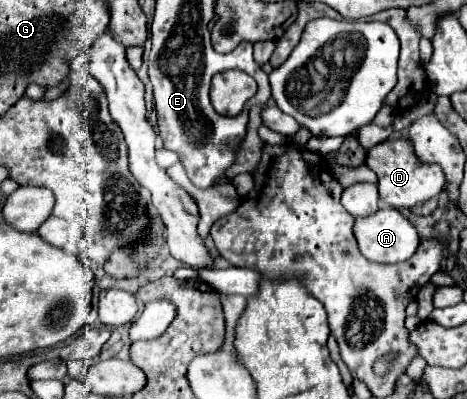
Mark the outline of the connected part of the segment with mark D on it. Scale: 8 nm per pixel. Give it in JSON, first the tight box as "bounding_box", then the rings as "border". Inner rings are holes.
{"bounding_box":[366,132,446,208],"border":[[[402,132],[400,136],[392,136],[392,138],[376,144],[374,148],[370,148],[366,166],[370,170],[374,170],[378,176],[380,202],[384,202],[392,208],[410,208],[410,206],[416,206],[430,198],[436,198],[446,184],[444,172],[438,164],[424,164],[416,158],[412,142],[406,132]]]}

